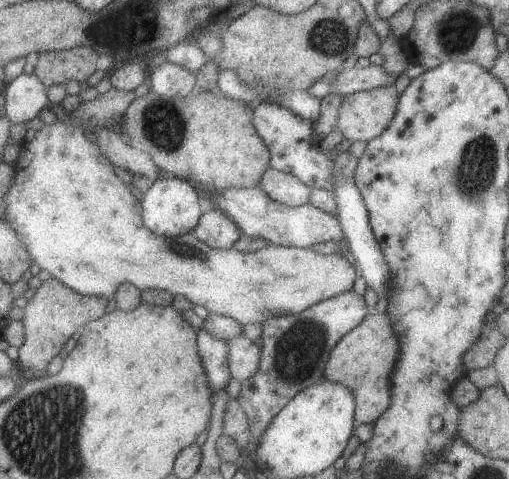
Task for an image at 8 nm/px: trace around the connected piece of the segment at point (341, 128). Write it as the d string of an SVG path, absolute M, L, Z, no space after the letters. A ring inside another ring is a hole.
M393 85L346 94L335 129L345 140L369 142L387 128L395 116L397 101L398 94Z

